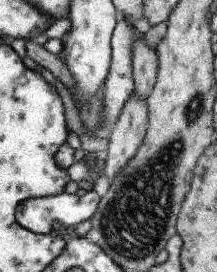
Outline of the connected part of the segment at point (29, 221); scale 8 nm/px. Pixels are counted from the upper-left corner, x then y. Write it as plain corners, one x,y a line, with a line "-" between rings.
88,190
82,195
60,193
47,197
26,199
16,207
16,222
26,230
41,235
71,230
78,222
88,220
99,201
98,195

